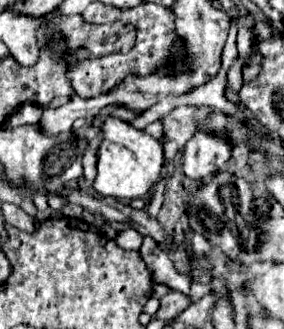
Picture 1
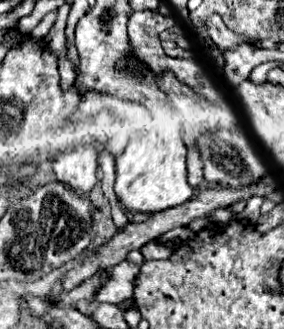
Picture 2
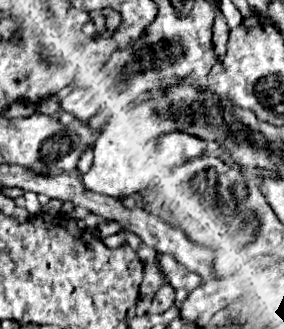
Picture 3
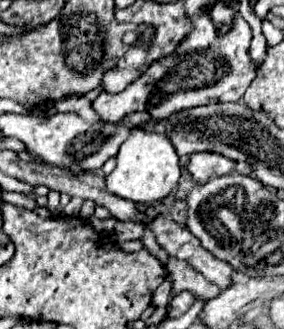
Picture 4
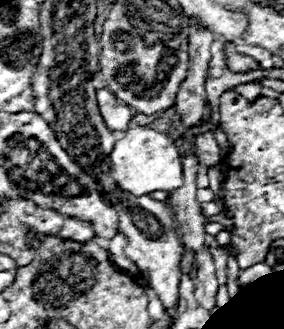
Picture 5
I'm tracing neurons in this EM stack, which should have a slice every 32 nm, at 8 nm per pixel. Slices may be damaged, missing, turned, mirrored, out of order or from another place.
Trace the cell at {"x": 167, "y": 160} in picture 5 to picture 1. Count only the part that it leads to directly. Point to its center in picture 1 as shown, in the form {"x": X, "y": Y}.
{"x": 130, "y": 163}

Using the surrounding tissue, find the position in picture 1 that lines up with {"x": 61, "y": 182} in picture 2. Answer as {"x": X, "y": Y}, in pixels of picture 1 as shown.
{"x": 217, "y": 168}

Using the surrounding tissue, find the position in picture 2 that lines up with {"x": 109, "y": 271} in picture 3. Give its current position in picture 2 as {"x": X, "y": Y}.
{"x": 168, "y": 282}

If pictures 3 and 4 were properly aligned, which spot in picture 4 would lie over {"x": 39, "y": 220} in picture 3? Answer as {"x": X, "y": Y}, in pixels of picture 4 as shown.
{"x": 59, "y": 219}

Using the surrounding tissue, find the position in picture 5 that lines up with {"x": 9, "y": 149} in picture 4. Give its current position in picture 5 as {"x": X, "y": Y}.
{"x": 193, "y": 292}

